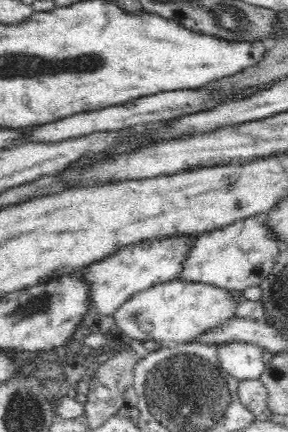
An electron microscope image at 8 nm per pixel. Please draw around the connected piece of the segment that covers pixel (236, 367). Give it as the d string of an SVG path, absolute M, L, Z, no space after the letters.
M231 342L217 348L221 366L238 381L260 378L272 357L261 346L249 342Z

